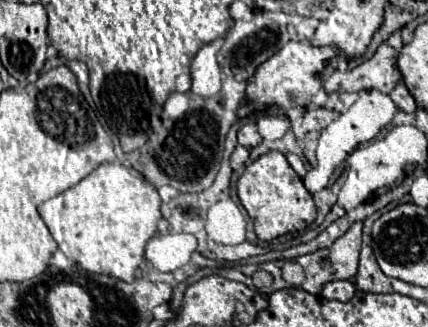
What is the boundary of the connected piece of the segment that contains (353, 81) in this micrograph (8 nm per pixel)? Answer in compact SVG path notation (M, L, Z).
M400 30L394 32L386 42L378 46L372 58L354 66L352 70L336 70L326 82L326 92L360 92L360 90L378 90L390 94L392 88L400 82L400 72L396 70L396 58L402 48Z

